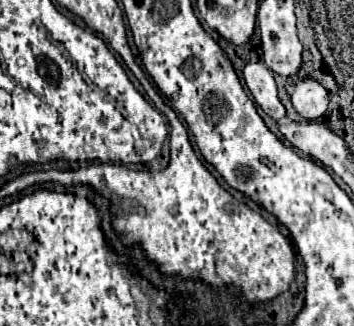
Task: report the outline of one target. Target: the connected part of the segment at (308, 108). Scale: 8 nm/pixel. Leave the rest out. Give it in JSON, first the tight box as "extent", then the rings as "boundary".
{"extent":[291,76,329,120],"boundary":[[[307,76],[295,84],[295,92],[291,100],[293,100],[297,114],[301,114],[307,120],[317,120],[327,110],[329,94],[315,78]]]}

